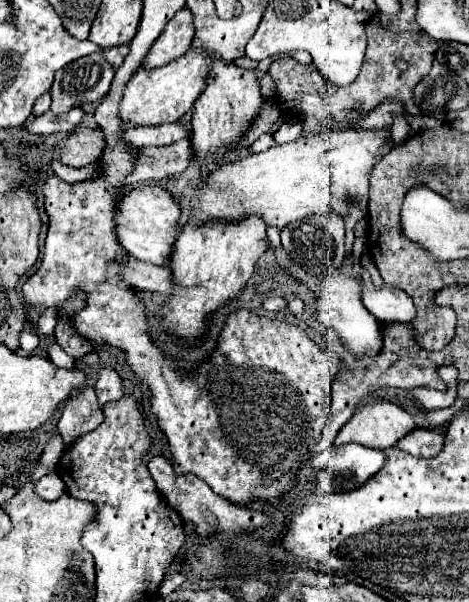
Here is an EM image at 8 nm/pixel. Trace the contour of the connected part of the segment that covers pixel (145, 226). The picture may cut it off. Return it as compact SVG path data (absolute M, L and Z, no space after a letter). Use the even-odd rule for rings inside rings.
M137 186L119 202L115 218L117 238L121 246L137 260L157 266L169 266L171 252L175 248L173 244L177 240L179 220L181 220L181 206L173 198L173 194L169 194L161 186Z

